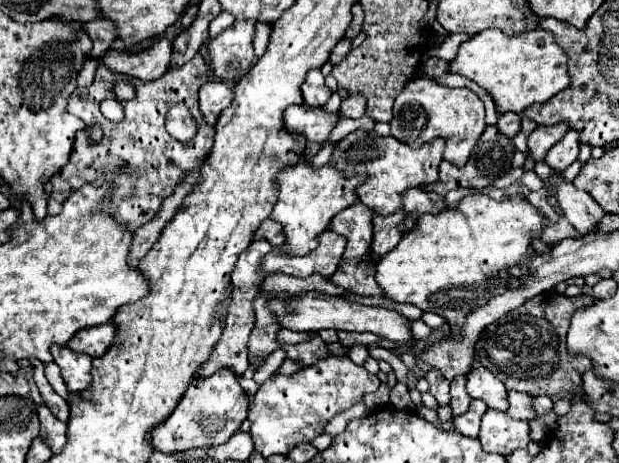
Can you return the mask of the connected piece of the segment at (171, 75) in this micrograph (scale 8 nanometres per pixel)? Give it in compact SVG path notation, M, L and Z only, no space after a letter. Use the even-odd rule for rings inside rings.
M197 51L195 57L187 61L185 65L169 69L163 77L155 81L145 81L145 83L135 77L113 73L111 69L105 67L101 57L97 61L99 61L99 67L95 73L95 81L85 89L85 93L79 93L79 89L75 89L75 93L69 97L69 113L77 115L87 127L79 131L79 137L75 137L69 163L51 177L53 193L49 197L49 215L59 213L61 201L65 201L73 191L83 187L85 183L99 183L99 177L111 177L111 173L115 173L123 163L129 165L127 173L131 173L135 181L143 181L143 185L147 185L147 193L139 193L139 197L143 197L147 205L151 205L151 201L159 205L159 201L169 197L171 189L175 189L181 177L185 177L191 169L195 169L195 165L207 159L207 153L213 147L215 127L209 127L205 123L199 111L199 103L197 103L197 91L203 83L209 81L209 75L211 75L211 69L201 51ZM119 79L131 81L137 89L137 97L131 101L121 101L125 119L119 123L113 123L99 113L99 103L103 99L115 99L111 87ZM175 103L185 103L197 121L199 131L189 143L179 143L165 131L165 115ZM95 123L101 125L103 139L99 143L87 143L87 129Z

